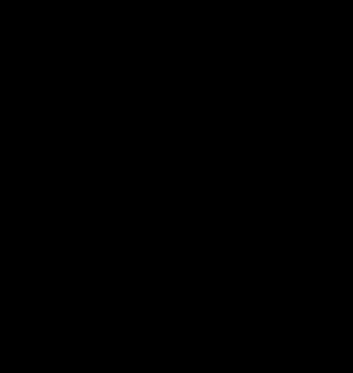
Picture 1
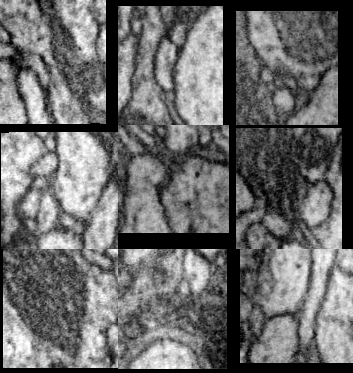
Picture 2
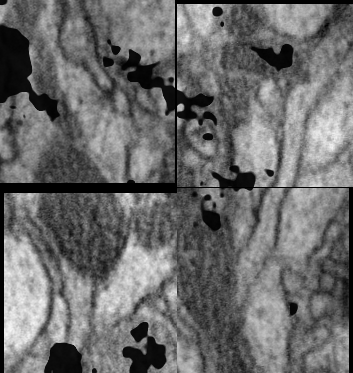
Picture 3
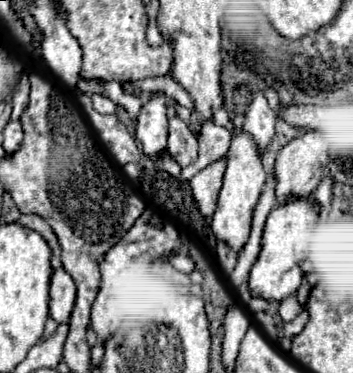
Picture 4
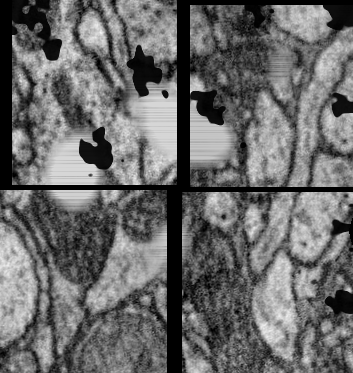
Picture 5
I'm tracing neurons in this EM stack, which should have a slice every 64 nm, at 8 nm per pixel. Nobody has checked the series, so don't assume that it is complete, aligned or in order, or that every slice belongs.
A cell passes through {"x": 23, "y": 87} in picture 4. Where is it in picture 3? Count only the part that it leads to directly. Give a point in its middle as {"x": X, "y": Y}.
{"x": 4, "y": 116}

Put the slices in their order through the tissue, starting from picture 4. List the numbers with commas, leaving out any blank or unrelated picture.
4, 2, 3, 5

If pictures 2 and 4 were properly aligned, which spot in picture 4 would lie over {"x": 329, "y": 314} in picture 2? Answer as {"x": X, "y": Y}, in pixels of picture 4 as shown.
{"x": 249, "y": 189}

